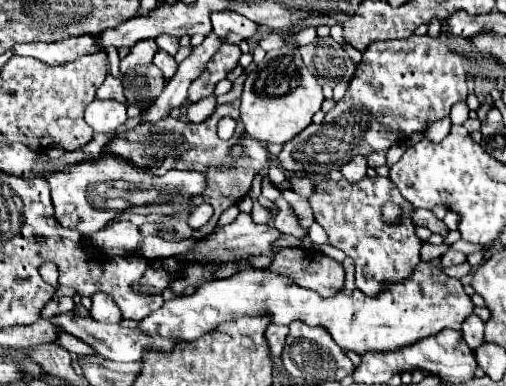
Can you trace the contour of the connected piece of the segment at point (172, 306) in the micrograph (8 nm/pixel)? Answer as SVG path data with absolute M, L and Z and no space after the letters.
M346 257L342 265L346 271L346 285L334 297L318 297L314 291L302 289L292 279L272 273L270 269L244 269L230 279L200 285L190 297L164 301L162 309L142 319L138 327L144 333L160 333L170 339L192 341L212 331L218 323L244 315L268 315L276 325L290 325L296 319L308 325L320 325L342 349L366 353L394 351L416 343L426 335L436 335L442 329L460 329L462 321L474 311L472 299L464 293L460 281L448 277L440 267L426 261L418 263L410 279L386 287L380 297L366 297L358 291L354 285L354 261L350 257Z

